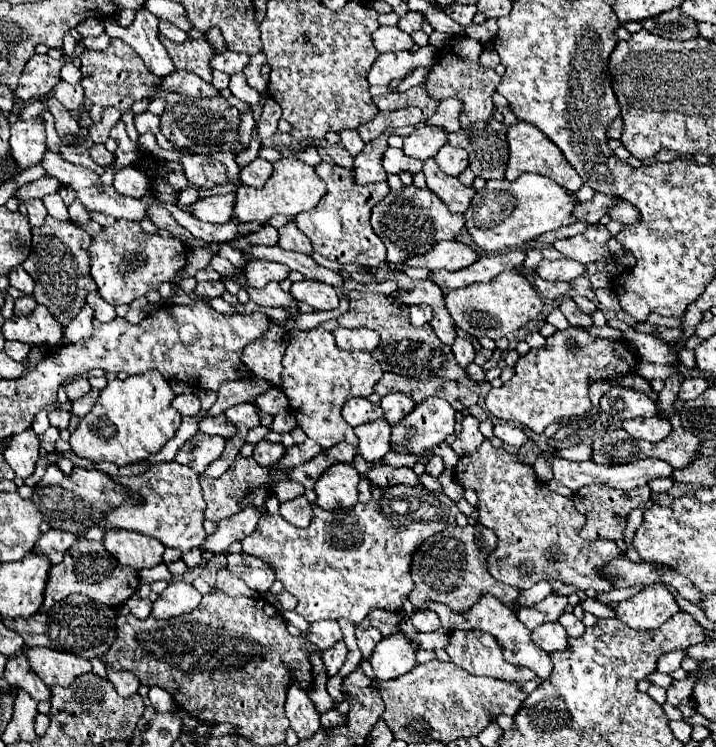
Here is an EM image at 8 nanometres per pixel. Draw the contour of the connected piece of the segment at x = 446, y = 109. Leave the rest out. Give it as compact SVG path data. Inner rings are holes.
M442 99L438 105L438 111L428 119L428 125L440 125L446 131L458 131L460 129L460 113L464 109L464 103L458 99Z

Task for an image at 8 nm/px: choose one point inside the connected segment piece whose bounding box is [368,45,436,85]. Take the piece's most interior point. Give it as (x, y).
(388, 66)

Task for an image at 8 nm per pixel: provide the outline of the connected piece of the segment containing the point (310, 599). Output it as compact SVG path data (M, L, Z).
M418 483L414 487L374 487L372 499L366 505L358 503L350 509L326 511L314 503L312 513L314 515L310 527L306 529L288 523L282 515L266 513L262 525L258 525L258 529L250 537L242 539L242 549L274 569L276 579L282 581L284 589L298 599L296 613L302 615L308 623L340 617L352 623L360 623L374 607L390 611L402 609L404 601L414 591L414 581L410 577L412 555L416 553L418 545L422 545L422 541L426 541L434 533L440 533L450 525L450 521L454 521L454 515L458 515L458 507L448 495L434 493Z

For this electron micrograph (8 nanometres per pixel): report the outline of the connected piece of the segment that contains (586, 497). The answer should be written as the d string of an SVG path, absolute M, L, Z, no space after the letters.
M586 485L580 491L576 491L572 499L574 499L574 507L582 515L586 515L586 525L580 529L580 535L584 539L610 539L610 541L618 541L618 539L622 539L622 531L626 527L628 515L650 499L650 487L642 485L638 489L620 491L620 489L610 489L606 485Z

